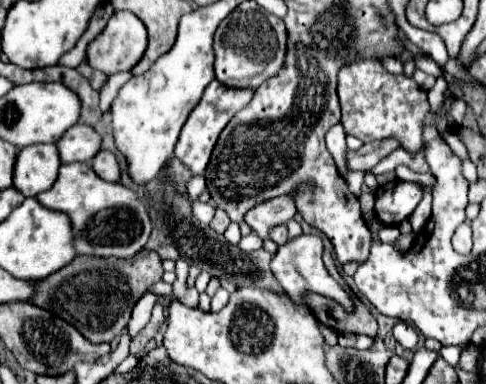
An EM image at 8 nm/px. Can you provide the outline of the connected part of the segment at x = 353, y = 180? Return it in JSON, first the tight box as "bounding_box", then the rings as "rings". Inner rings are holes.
{"bounding_box":[346,172,368,196],"rings":[[[350,172],[350,176],[346,176],[346,182],[348,182],[350,190],[352,190],[356,196],[360,194],[360,186],[362,186],[366,174],[368,174],[368,172]]]}

